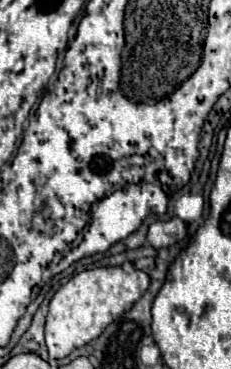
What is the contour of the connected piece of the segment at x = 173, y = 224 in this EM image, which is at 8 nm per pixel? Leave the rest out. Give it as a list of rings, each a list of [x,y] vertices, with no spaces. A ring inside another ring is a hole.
[[[173,217],[169,221],[153,221],[149,225],[147,241],[151,247],[161,249],[161,247],[171,247],[171,245],[179,243],[185,235],[187,235],[185,223],[177,217]]]

